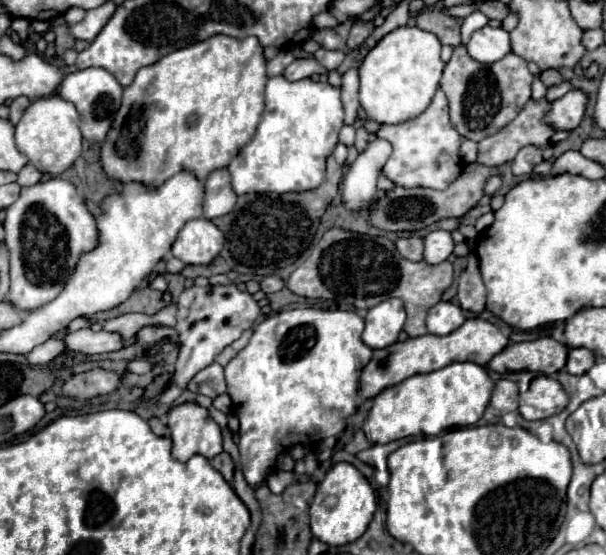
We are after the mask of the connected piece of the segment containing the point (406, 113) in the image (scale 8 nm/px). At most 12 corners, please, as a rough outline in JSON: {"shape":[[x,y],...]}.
{"shape":[[404,25],[360,65],[366,121],[424,113],[444,63],[434,33]]}

